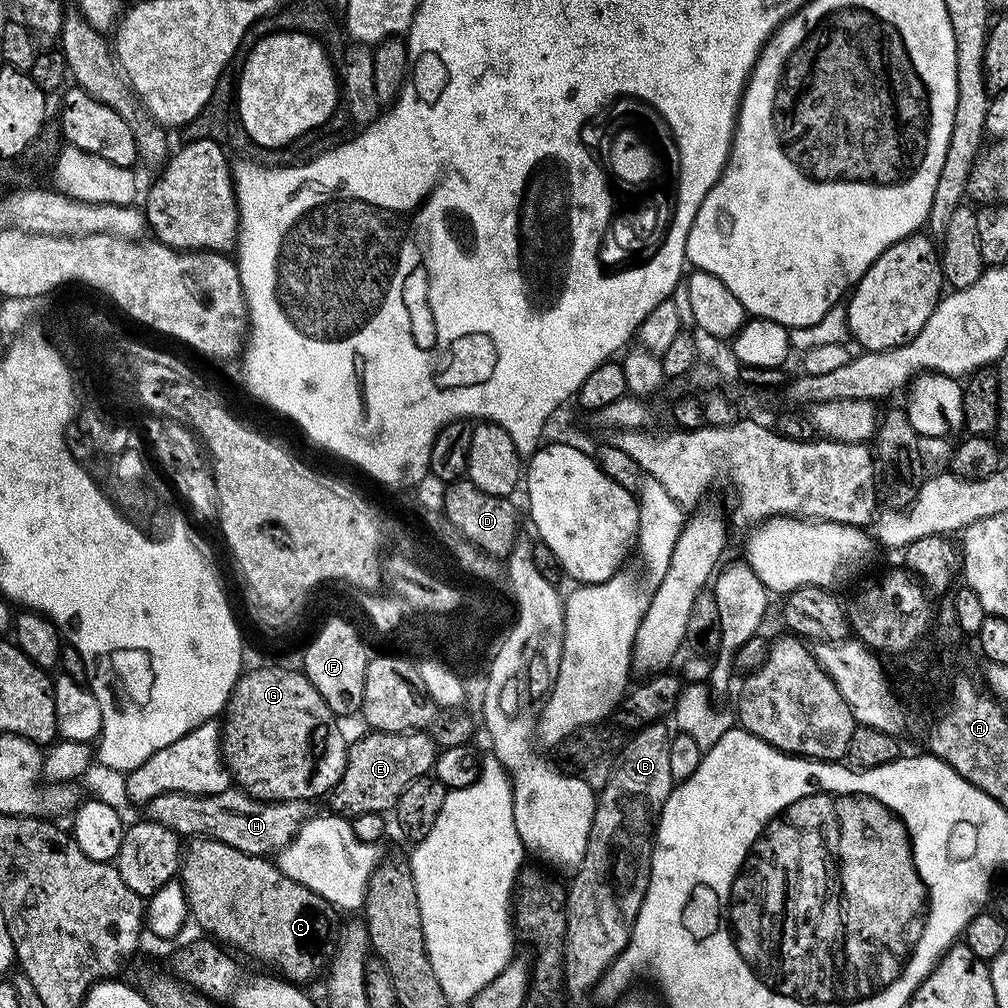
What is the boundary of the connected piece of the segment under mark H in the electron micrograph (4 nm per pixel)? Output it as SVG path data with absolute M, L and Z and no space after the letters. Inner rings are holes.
M231 786L222 793L209 796L185 792L162 794L144 806L144 814L147 819L174 830L182 838L205 836L226 842L226 846L234 846L234 850L242 850L251 856L267 857L279 853L294 839L304 821L313 815L312 807L307 800L257 800L255 796Z

